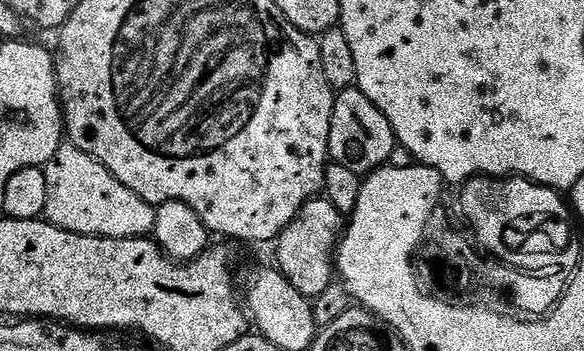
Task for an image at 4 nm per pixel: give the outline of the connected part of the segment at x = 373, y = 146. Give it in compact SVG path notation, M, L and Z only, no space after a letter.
M341 89L336 93L334 115L330 119L330 139L328 156L335 164L350 167L350 171L361 175L383 169L393 160L392 152L397 152L398 142L386 115L366 99L361 89Z

